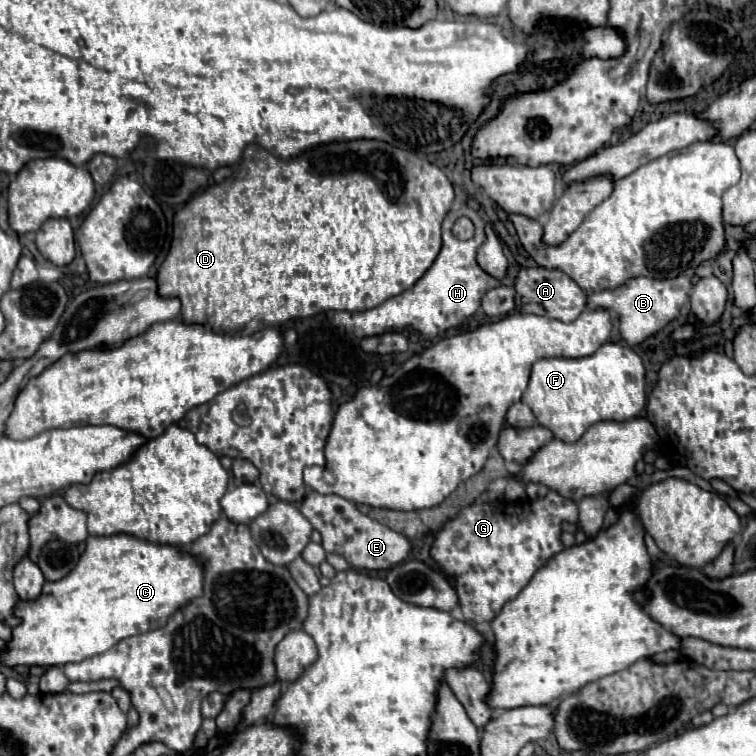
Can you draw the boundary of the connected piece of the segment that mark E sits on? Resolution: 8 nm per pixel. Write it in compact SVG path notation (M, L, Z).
M309 490L299 508L303 516L313 524L313 528L321 534L325 552L341 554L355 570L389 570L395 564L401 564L411 554L413 546L405 534L399 534L385 524L379 524L377 520L361 514L353 502L341 496L325 496Z

